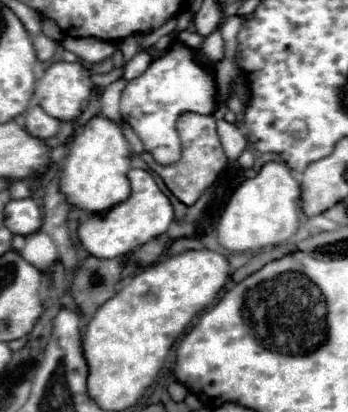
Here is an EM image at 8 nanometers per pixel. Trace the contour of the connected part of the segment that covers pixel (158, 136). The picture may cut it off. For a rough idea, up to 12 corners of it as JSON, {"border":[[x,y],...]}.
{"border":[[176,41],[132,79],[122,121],[160,163],[180,159],[176,121],[212,115],[212,79]]}

